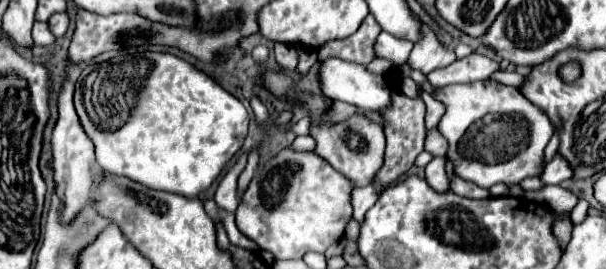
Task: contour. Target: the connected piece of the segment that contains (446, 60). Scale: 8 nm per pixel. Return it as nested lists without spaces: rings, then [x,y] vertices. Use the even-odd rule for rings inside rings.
[[[423,23],[423,37],[421,41],[413,47],[407,63],[413,67],[413,69],[419,69],[423,75],[439,69],[439,67],[447,67],[453,63],[453,51],[445,49],[435,33]]]

